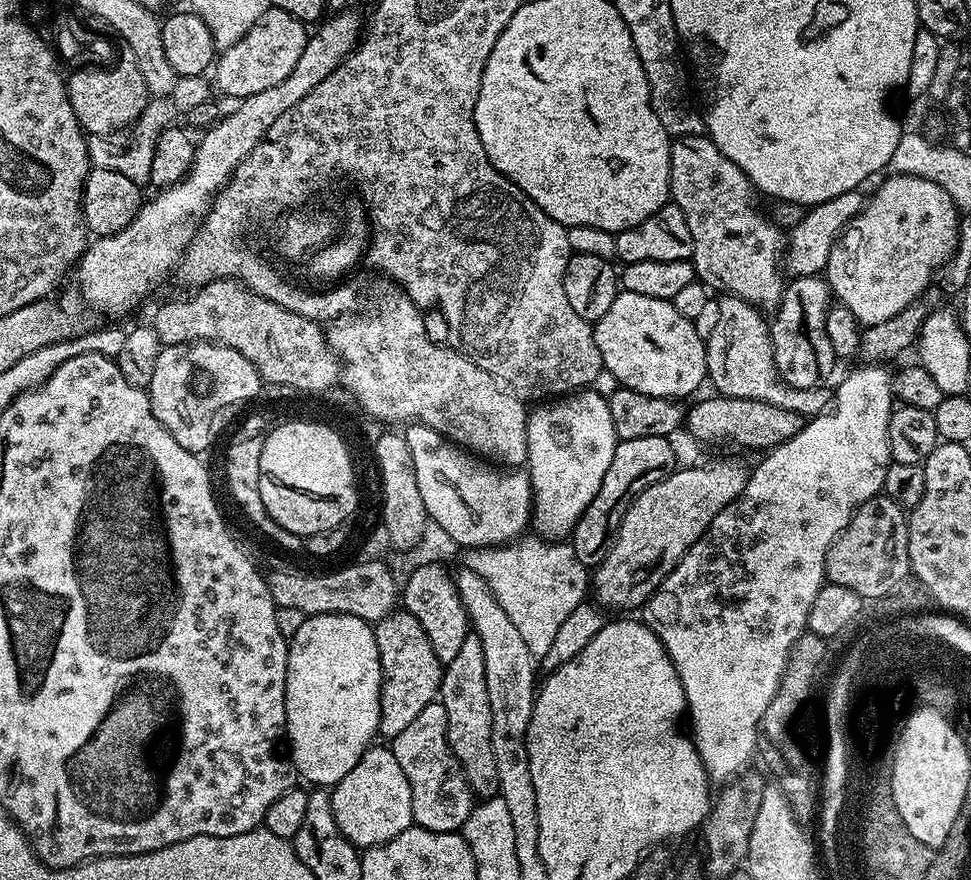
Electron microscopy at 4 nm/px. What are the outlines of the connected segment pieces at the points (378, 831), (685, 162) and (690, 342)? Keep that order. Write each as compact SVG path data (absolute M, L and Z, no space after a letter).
M369 746L360 761L331 789L334 820L344 837L355 848L367 850L398 838L402 830L413 827L412 791L398 758L394 758L391 747Z
M707 134L703 136L678 136L670 146L670 186L671 203L677 204L686 214L686 226L690 226L692 239L692 265L696 267L697 277L717 293L737 296L750 302L755 308L772 314L780 307L784 296L786 276L782 271L782 261L786 256L786 236L767 215L760 213L756 187L746 178L746 174Z
M617 291L610 310L595 321L594 331L607 375L612 375L617 385L658 398L684 398L680 396L706 384L705 337L698 334L693 321L674 310L671 300Z

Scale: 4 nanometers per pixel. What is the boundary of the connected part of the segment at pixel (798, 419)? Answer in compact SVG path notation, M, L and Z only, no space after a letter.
M712 394L709 400L700 400L686 412L686 432L704 444L732 444L740 448L764 448L771 450L782 442L794 438L803 430L805 417L794 410L782 410L782 406L770 406L770 402L758 402L750 398L730 398Z

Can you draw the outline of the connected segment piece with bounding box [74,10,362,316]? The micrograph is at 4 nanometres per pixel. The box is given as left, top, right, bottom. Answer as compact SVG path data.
M340 10L332 17L329 15L315 29L317 32L309 35L302 58L298 58L294 70L290 70L282 83L269 86L259 94L243 97L229 116L220 116L201 135L204 137L199 137L194 162L184 179L157 191L153 200L145 199L140 205L140 213L134 222L130 222L130 226L126 226L126 230L118 230L118 234L101 236L89 243L74 269L74 277L80 287L81 298L90 307L124 316L131 308L138 307L140 299L150 295L171 272L173 275L212 207L214 197L228 183L236 167L248 157L254 146L258 146L270 126L274 126L274 122L278 122L286 110L302 102L302 98L306 98L306 94L310 94L318 82L323 82L347 56L356 51L362 39L362 24L360 28L360 16L352 11Z

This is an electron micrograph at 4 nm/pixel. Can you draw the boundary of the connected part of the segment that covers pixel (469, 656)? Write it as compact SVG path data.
M468 635L466 642L462 642L454 662L444 668L438 702L446 706L448 745L460 764L473 797L483 801L500 795L498 770L494 766L494 750L490 750L492 715L490 697L486 694L486 662L482 655L482 642L476 635Z

